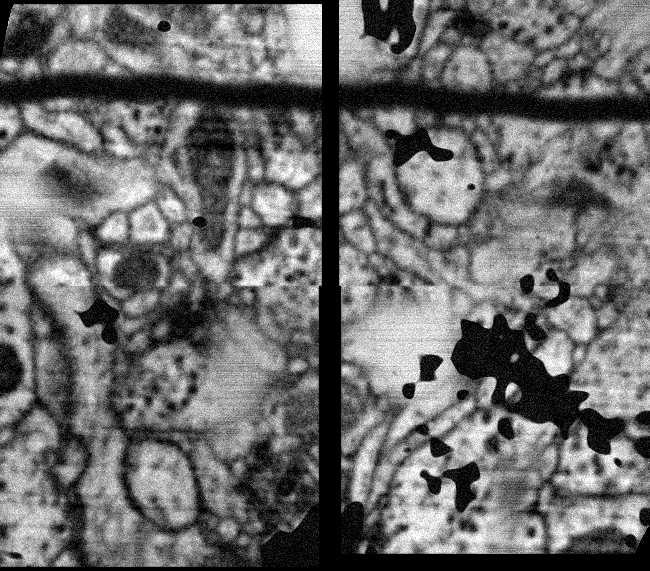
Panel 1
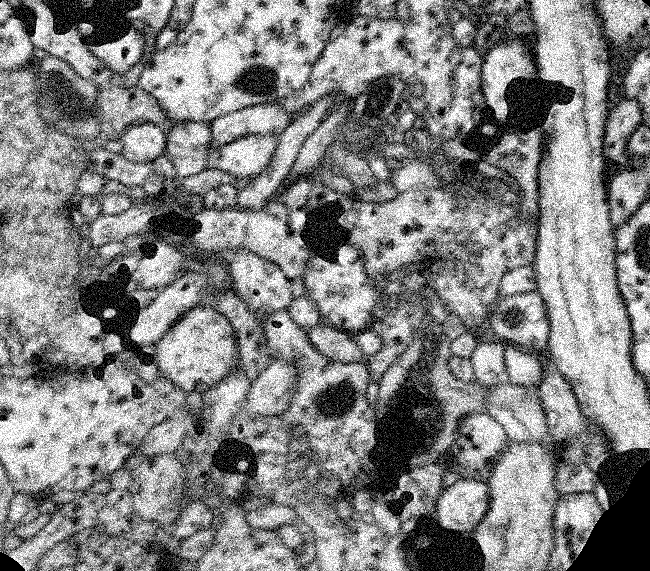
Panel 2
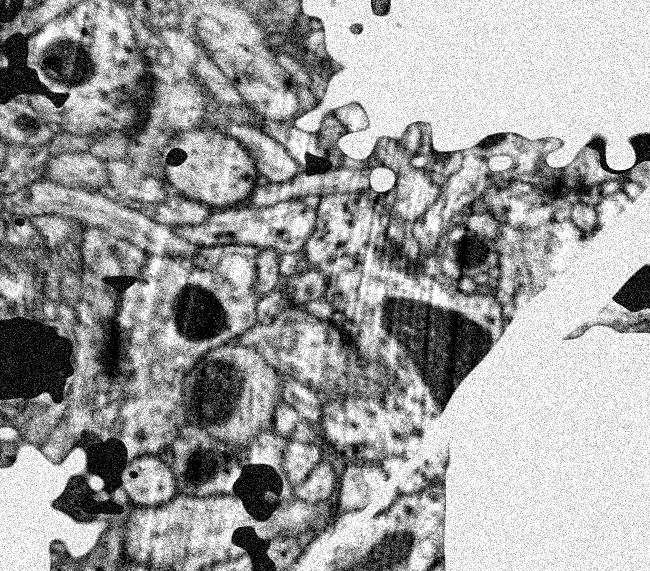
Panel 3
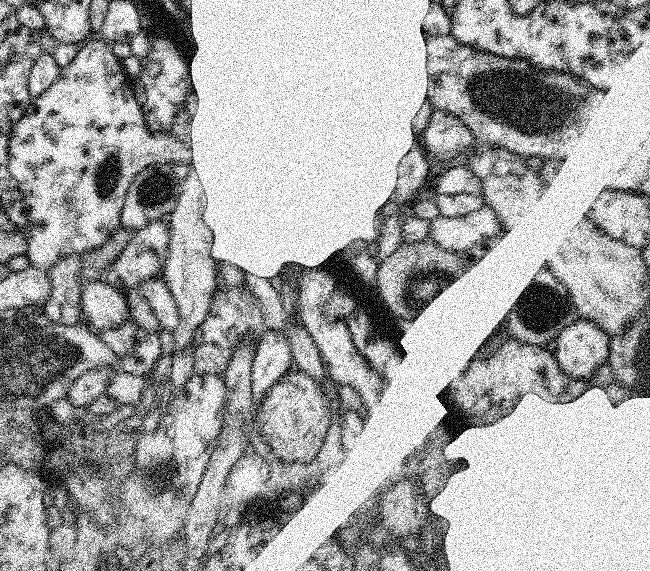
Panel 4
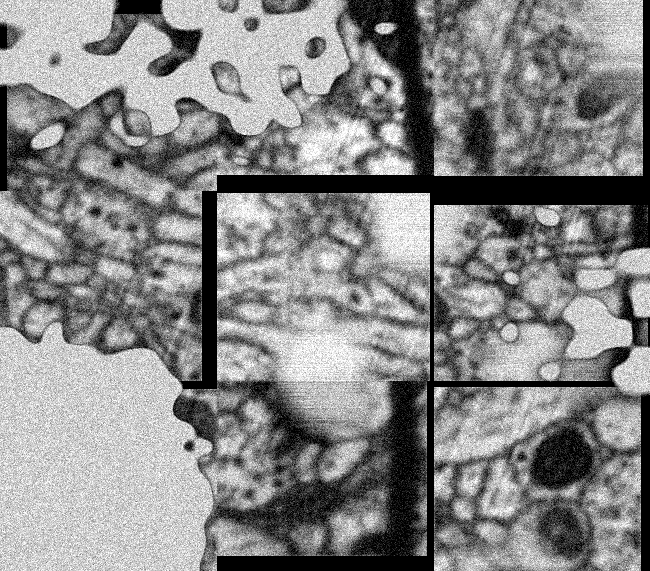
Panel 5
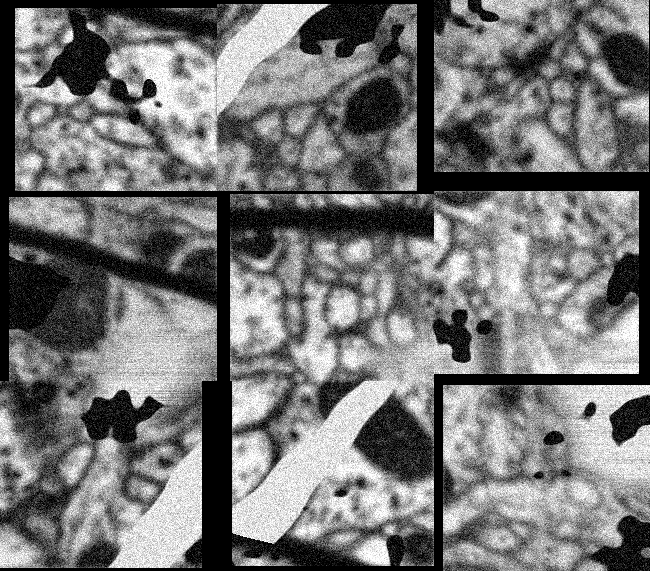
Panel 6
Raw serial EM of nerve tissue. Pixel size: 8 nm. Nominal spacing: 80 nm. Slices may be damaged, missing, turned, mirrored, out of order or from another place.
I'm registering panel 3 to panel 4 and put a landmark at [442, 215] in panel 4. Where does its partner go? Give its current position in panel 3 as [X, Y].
[290, 445]

